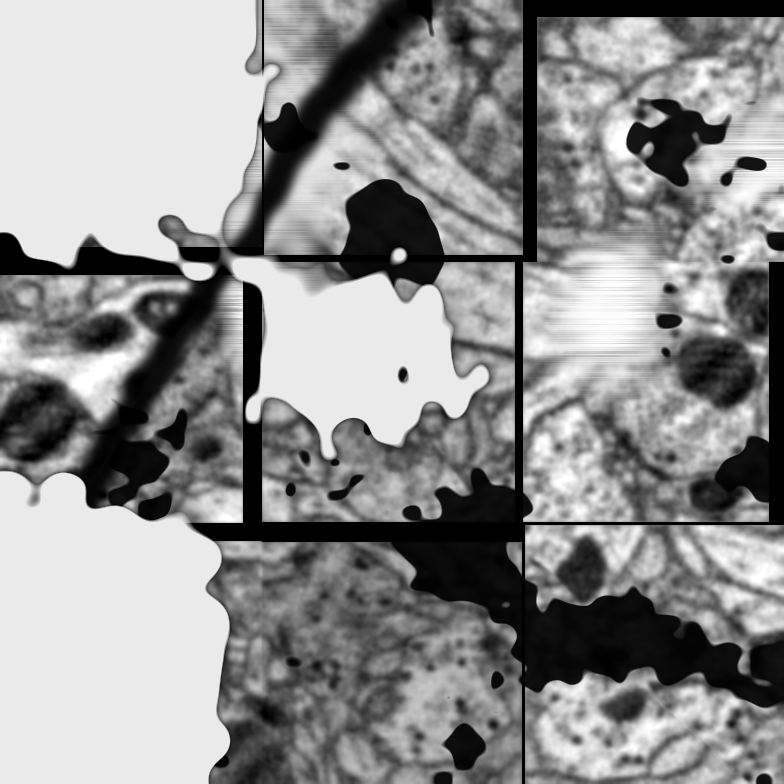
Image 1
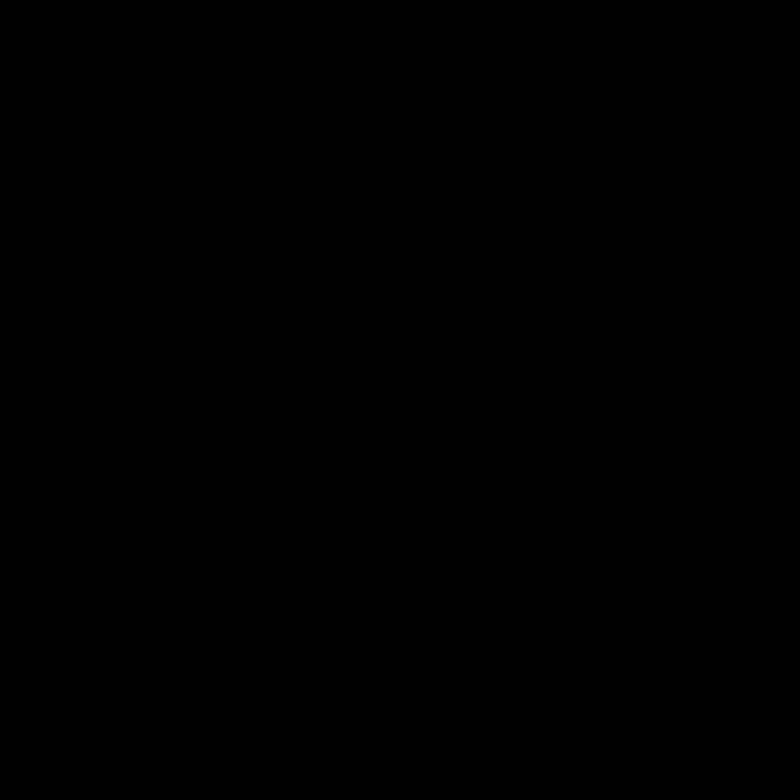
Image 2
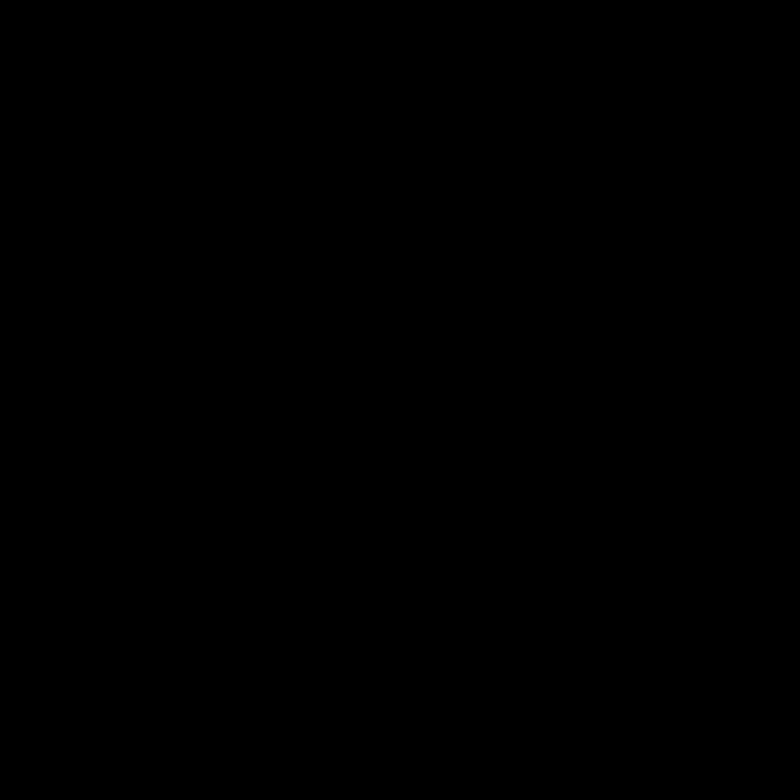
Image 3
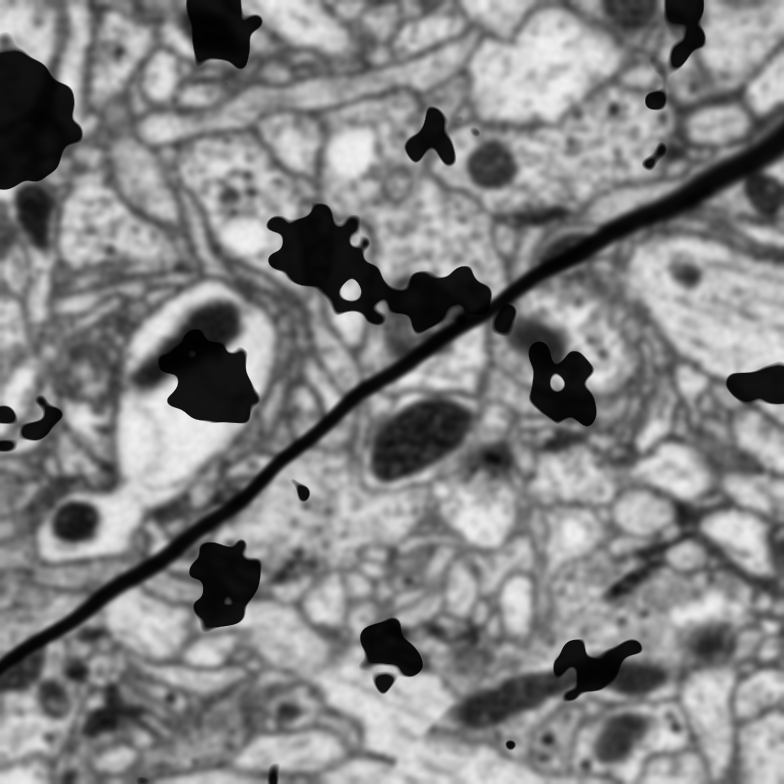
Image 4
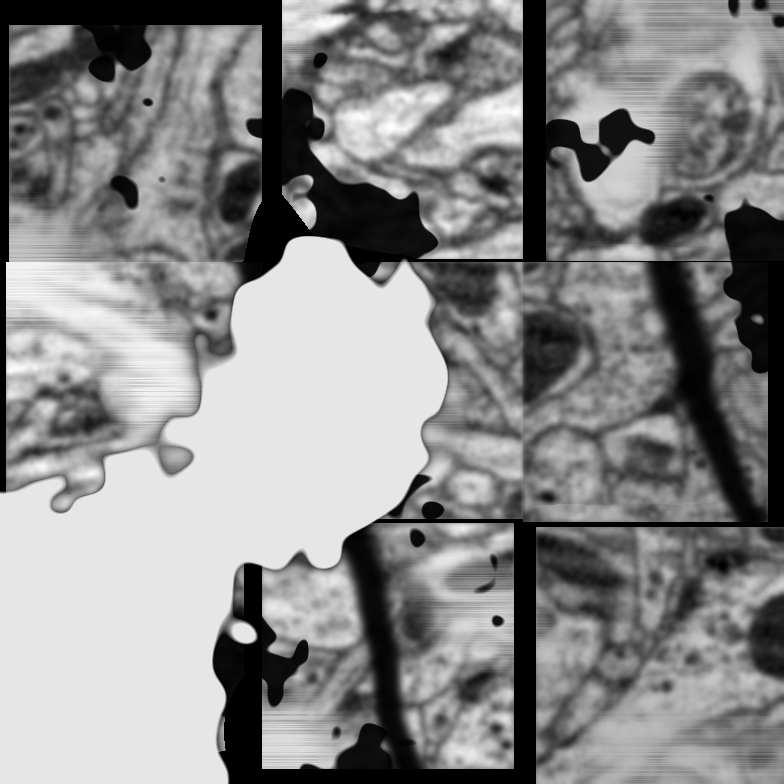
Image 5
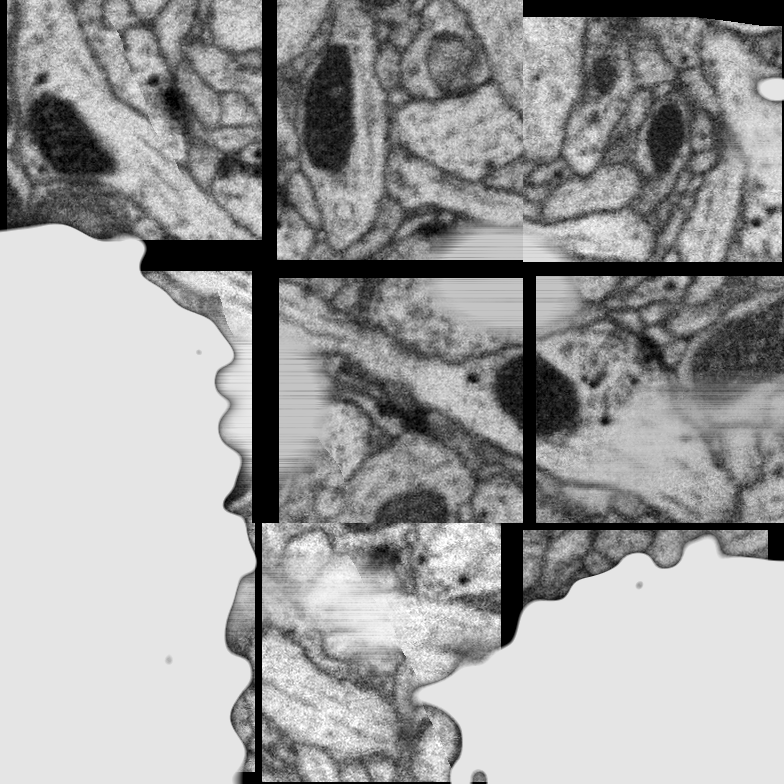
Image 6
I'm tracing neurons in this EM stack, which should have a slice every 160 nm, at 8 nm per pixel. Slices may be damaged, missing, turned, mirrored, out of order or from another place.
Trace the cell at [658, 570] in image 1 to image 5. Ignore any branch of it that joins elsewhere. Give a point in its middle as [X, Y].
[424, 0]

